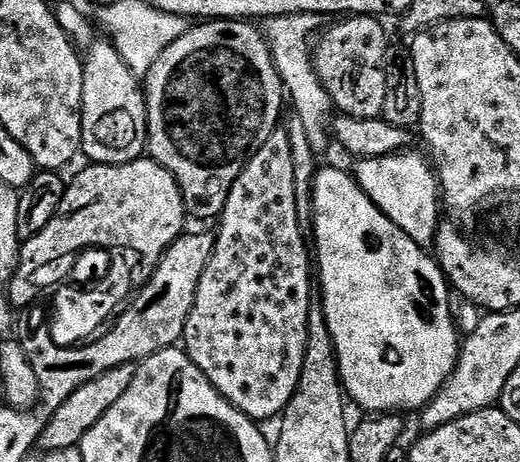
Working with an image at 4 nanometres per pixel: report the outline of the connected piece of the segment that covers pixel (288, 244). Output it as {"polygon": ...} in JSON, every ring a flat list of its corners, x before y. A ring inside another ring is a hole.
{"polygon":[[278,128,267,136,267,140,259,149,249,157,248,164,243,168,239,180,231,188,231,196,227,196,227,204,223,208,219,219,221,227,215,230,215,241,211,260,203,272,203,280,199,280,199,292,195,292,195,304,191,308,191,316,187,316,183,349,190,360,207,376,207,380,236,410,241,410,247,417,258,424,265,424,268,418,276,419,285,413,287,404,291,404,291,396,299,388,299,376,303,372,303,356,307,352,307,316,309,315,309,303,315,294,315,282,309,279,309,262,311,266,311,250,307,245,307,238,299,228,299,216,295,204,295,167,291,160,291,143,288,132,284,128]]}

